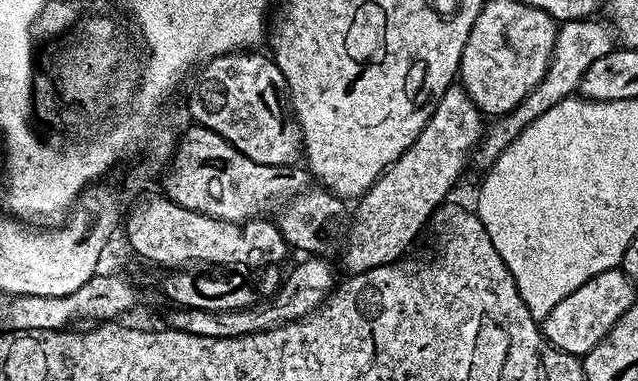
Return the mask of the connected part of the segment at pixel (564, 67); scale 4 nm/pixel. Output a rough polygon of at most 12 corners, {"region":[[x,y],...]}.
{"region":[[604,19],[558,27],[547,74],[488,125],[476,163],[494,164],[526,126],[580,89],[614,51]]}

